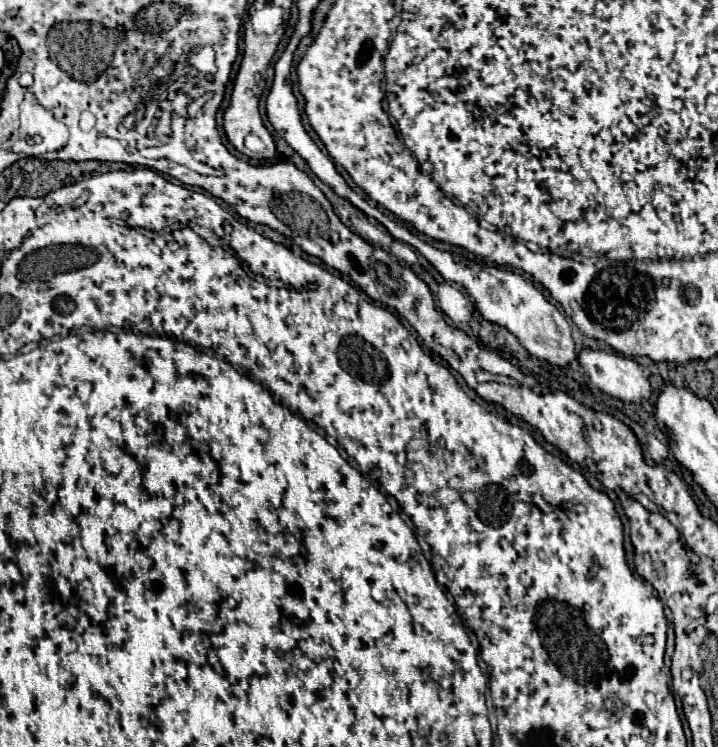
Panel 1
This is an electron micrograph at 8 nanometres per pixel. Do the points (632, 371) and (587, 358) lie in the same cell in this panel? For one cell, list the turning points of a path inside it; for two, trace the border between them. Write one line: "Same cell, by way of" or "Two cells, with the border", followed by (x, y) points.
Same cell, by way of (611, 360)

